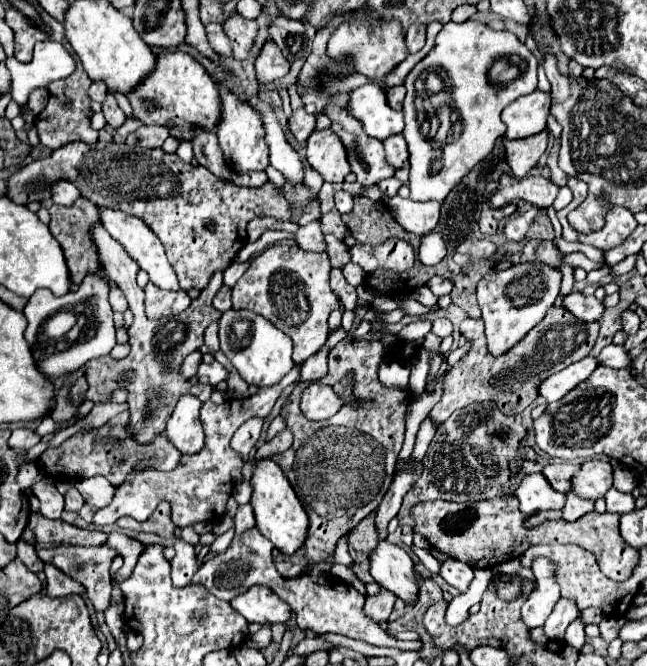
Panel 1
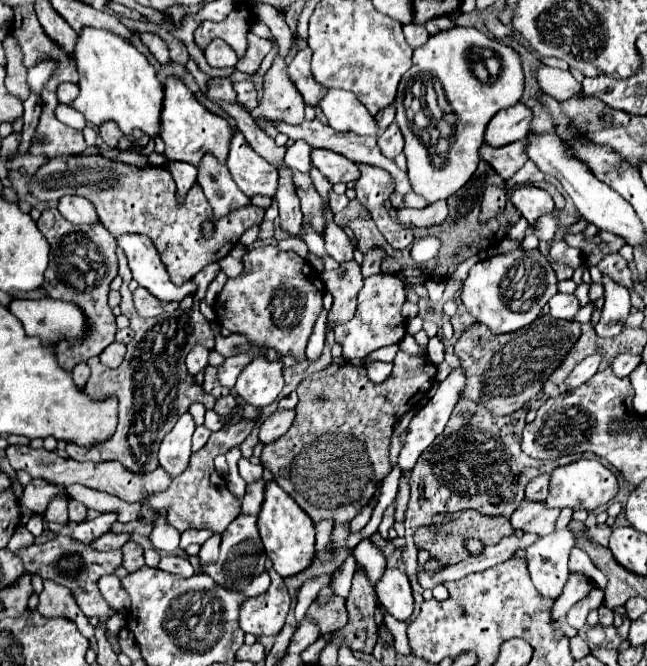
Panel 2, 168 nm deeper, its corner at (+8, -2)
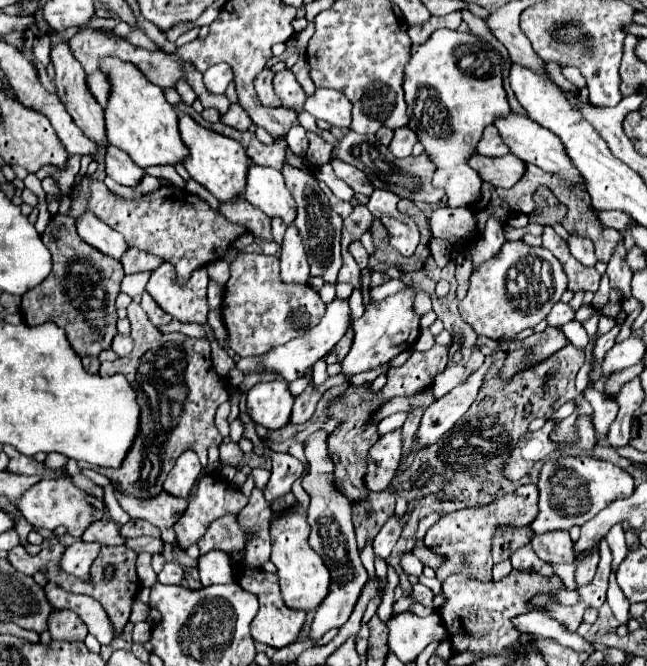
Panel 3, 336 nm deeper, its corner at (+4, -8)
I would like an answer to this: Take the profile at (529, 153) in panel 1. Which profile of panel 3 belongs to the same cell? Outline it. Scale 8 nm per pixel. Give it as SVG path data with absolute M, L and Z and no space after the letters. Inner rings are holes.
M476 153L468 161L484 181L492 183L494 187L512 187L516 181L522 179L526 173L526 163L520 161L516 155L508 153L504 157L486 157Z

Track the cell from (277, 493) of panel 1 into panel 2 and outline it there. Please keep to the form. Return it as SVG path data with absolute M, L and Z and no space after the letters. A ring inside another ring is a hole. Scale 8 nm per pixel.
M274 481L266 487L266 499L258 515L258 529L266 549L266 555L272 559L274 569L280 577L292 577L306 571L314 559L314 523L298 507L298 503L286 495Z

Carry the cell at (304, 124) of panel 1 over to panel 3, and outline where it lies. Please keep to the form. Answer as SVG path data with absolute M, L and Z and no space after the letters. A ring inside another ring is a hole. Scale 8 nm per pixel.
M290 69L278 71L274 75L274 93L280 99L282 107L292 109L292 111L304 111L306 93Z

